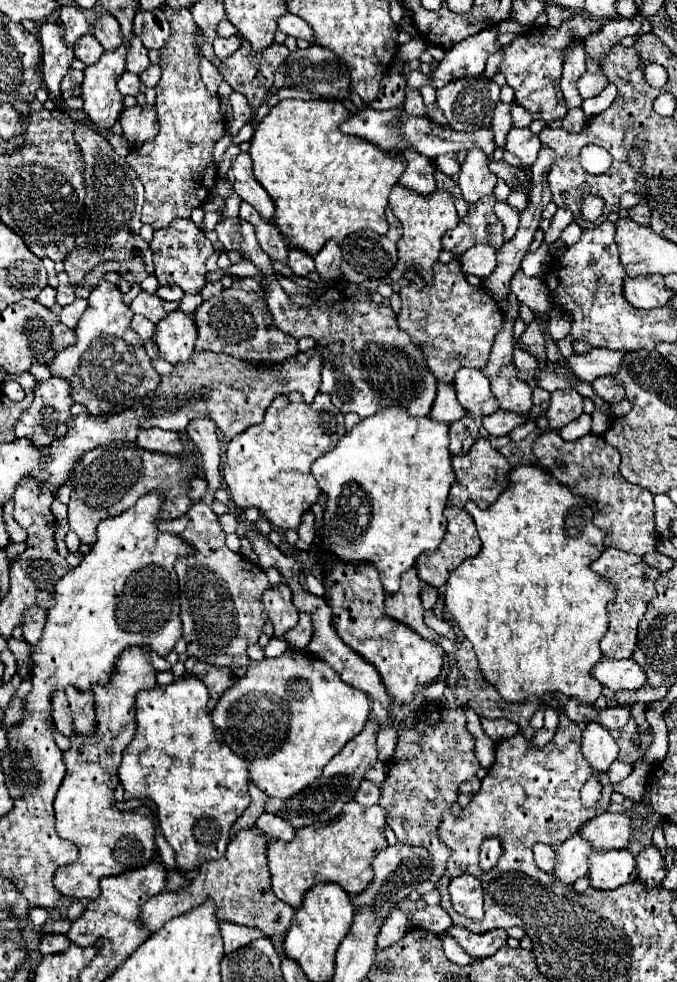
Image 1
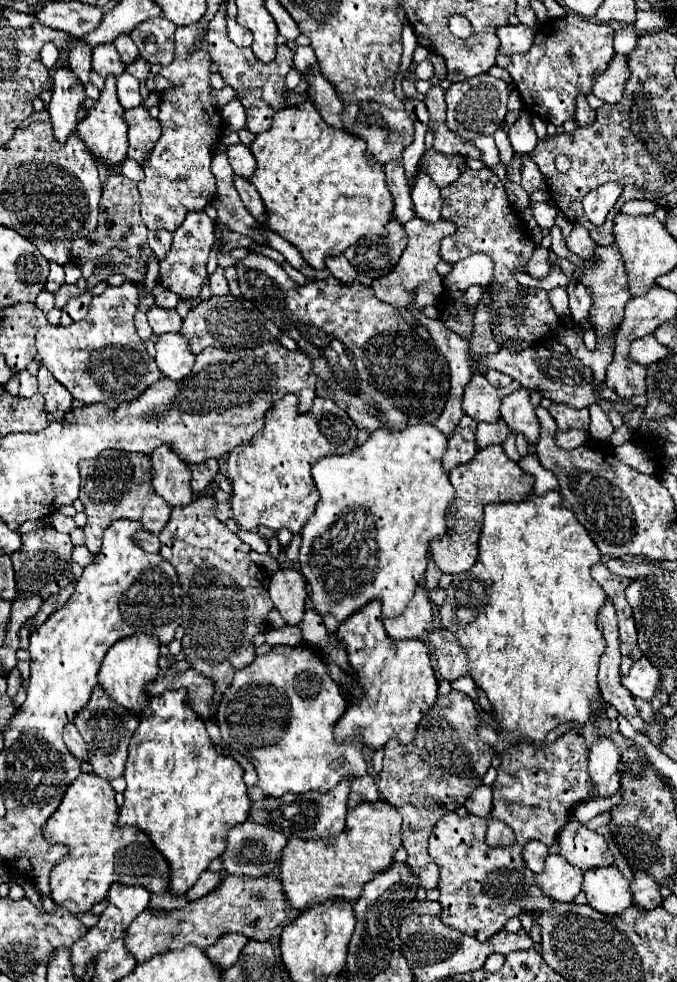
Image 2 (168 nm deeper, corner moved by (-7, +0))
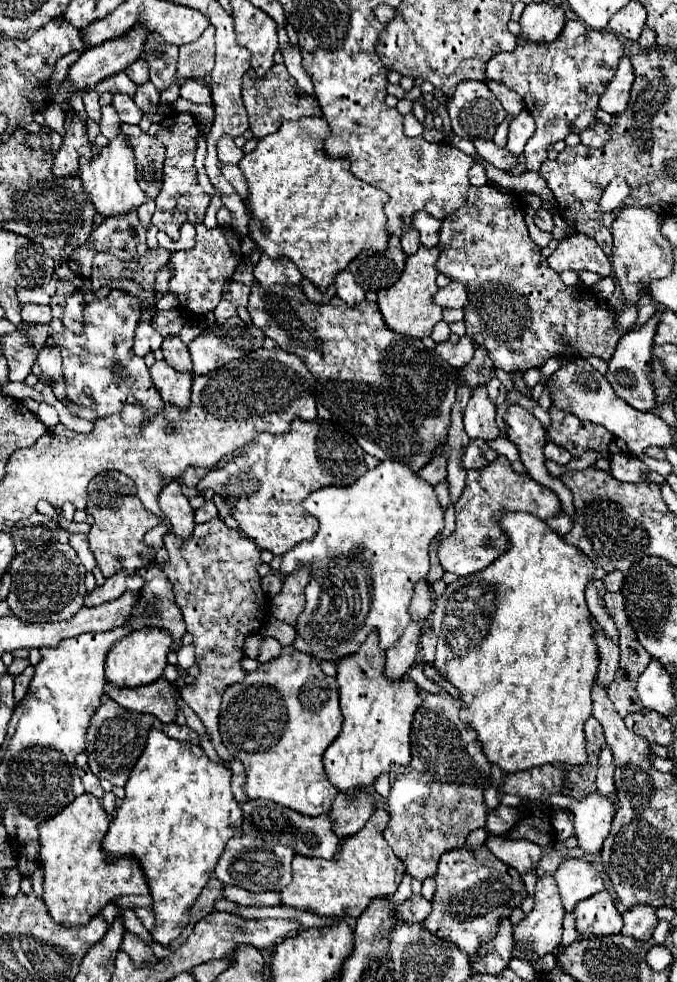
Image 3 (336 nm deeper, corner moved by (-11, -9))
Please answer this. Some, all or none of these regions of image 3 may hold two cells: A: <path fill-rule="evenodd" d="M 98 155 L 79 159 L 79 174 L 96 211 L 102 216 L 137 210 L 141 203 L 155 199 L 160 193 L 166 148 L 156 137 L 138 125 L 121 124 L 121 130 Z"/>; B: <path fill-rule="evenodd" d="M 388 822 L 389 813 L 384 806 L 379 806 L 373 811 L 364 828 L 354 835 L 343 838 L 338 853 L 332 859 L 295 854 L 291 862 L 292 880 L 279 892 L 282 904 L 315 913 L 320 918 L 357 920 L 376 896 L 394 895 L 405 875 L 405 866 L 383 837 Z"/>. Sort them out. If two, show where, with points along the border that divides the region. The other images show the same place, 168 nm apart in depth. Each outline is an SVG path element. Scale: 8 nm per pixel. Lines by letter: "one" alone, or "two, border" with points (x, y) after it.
A: two, border (120, 130), (131, 148), (135, 160), (137, 184), (149, 198)
B: one

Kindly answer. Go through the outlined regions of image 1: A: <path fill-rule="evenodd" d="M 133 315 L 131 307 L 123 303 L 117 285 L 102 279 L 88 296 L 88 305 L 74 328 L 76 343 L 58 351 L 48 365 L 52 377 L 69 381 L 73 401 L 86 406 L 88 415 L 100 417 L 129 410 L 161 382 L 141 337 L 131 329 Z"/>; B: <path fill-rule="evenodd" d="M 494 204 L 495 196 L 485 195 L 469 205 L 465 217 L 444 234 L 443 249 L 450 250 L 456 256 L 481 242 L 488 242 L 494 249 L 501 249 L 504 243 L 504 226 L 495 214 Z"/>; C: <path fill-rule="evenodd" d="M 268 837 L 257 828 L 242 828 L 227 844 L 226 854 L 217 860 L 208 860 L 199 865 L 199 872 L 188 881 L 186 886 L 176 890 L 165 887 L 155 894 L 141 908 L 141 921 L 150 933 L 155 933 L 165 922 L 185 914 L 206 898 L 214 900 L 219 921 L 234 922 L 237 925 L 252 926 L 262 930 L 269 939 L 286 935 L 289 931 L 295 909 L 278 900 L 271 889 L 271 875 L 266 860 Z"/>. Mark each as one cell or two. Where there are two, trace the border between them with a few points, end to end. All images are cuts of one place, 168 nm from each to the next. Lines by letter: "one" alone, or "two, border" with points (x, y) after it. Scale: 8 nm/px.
A: one
B: one
C: one

